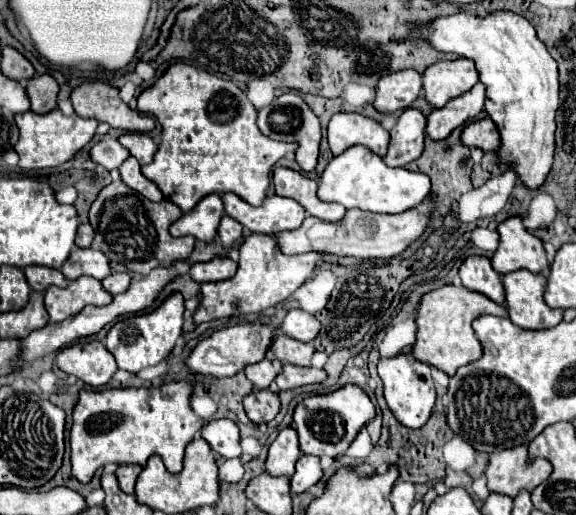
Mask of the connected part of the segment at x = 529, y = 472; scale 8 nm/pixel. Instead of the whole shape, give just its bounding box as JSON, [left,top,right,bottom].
[485,446,551,498]

